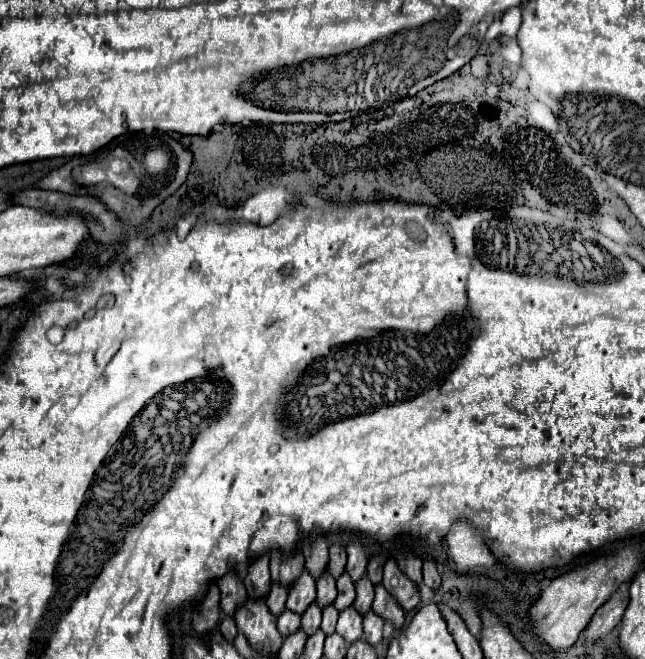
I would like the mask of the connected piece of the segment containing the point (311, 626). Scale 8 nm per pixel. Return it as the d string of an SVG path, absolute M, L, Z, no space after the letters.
M311 604L305 616L301 616L301 630L307 636L313 636L313 632L317 632L319 626L321 626L321 610L317 608L317 604Z

